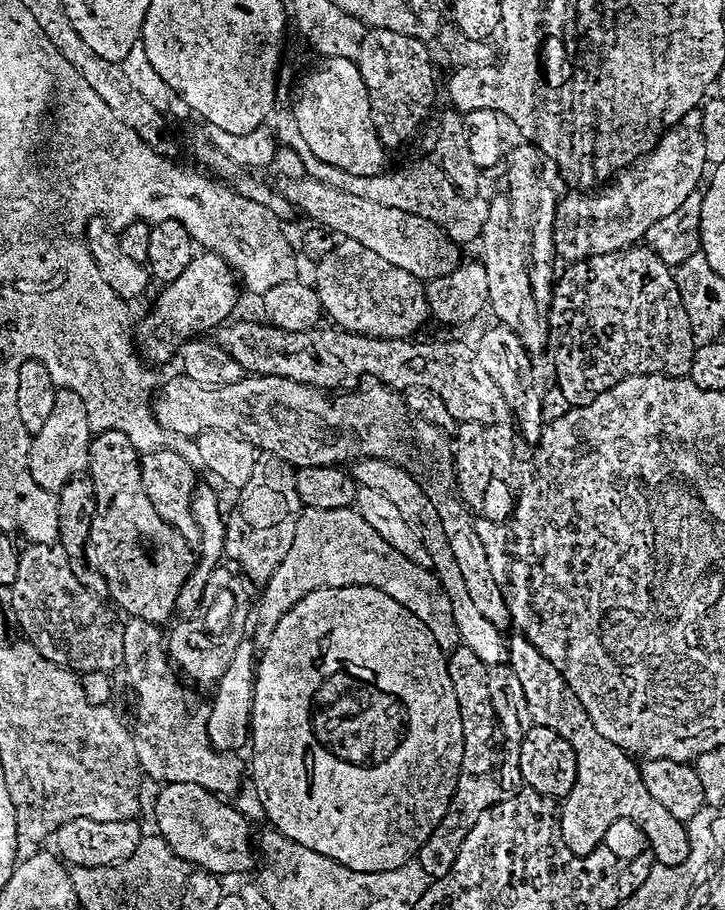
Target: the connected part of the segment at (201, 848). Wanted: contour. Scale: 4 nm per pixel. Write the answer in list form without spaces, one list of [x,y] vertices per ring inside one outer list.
[[[174,782],[173,784],[165,783],[163,785],[164,789],[161,790],[160,793],[156,796],[156,824],[158,827],[159,835],[163,836],[165,840],[167,840],[168,845],[175,850],[176,853],[182,859],[184,859],[189,865],[195,866],[196,868],[205,868],[208,872],[215,872],[217,874],[225,874],[224,872],[244,872],[248,867],[251,866],[252,863],[257,863],[258,856],[252,853],[252,844],[254,848],[254,836],[252,840],[252,828],[248,825],[248,820],[243,816],[245,813],[241,811],[239,807],[235,803],[227,804],[226,801],[223,800],[220,796],[215,796],[215,791],[212,788],[204,788],[201,784],[195,784],[194,782]]]

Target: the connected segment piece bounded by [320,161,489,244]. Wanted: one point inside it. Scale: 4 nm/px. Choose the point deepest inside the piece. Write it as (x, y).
(425, 189)

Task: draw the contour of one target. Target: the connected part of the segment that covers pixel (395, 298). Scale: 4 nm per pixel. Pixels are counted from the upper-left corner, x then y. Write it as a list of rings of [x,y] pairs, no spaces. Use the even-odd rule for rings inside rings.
[[[341,239],[330,254],[315,261],[314,267],[320,307],[332,315],[331,323],[337,328],[363,336],[408,338],[419,333],[416,331],[423,326],[424,319],[429,319],[426,288],[421,280],[386,262],[374,250],[366,250],[362,242]]]

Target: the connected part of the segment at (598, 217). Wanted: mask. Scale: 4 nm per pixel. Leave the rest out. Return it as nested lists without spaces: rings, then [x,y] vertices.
[[[695,108],[665,132],[664,137],[643,160],[627,167],[611,182],[605,183],[595,190],[572,190],[576,192],[570,193],[569,196],[567,193],[561,199],[554,218],[554,242],[556,243],[557,257],[564,262],[589,260],[598,254],[610,254],[623,248],[639,245],[653,224],[661,221],[662,218],[669,217],[674,210],[677,210],[678,206],[681,206],[682,202],[686,201],[690,194],[701,187],[708,167],[704,114],[700,108]]]

